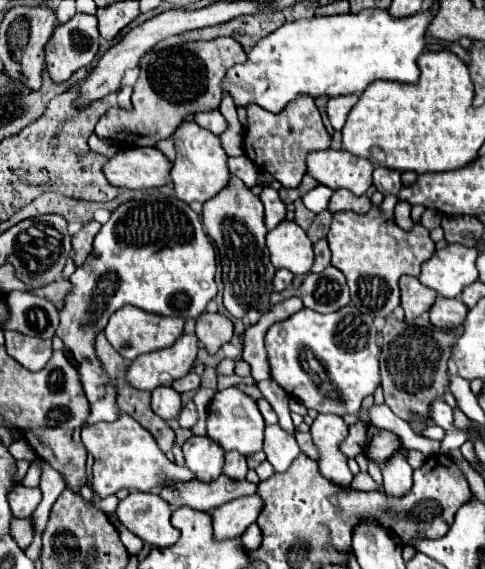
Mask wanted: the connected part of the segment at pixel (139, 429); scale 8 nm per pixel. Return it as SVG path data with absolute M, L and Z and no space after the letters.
M120 412L118 420L114 422L98 422L82 426L82 442L86 450L94 456L92 484L94 492L98 492L100 498L116 494L122 488L150 492L156 486L166 486L166 482L170 484L180 480L194 480L194 474L190 474L186 466L170 462L158 448L154 436L124 412Z

